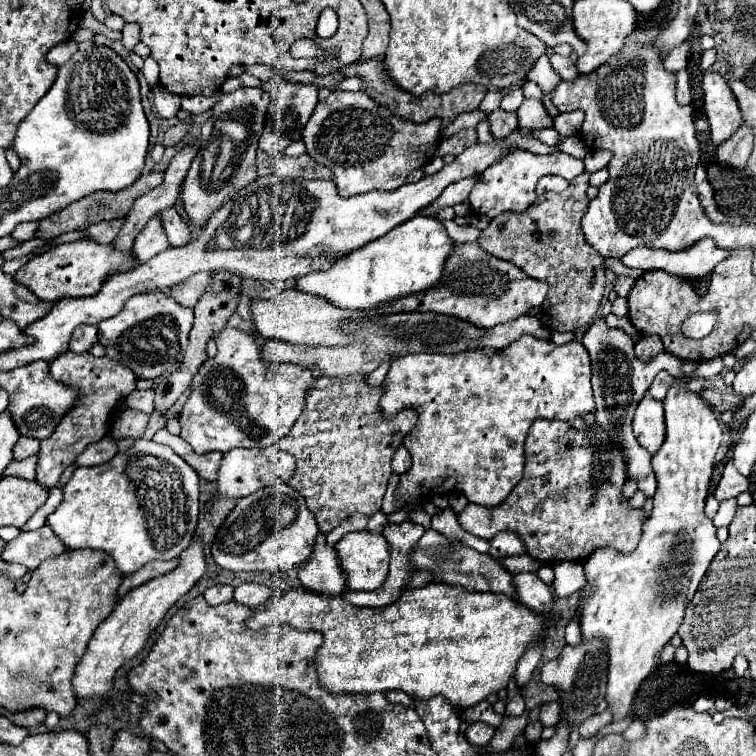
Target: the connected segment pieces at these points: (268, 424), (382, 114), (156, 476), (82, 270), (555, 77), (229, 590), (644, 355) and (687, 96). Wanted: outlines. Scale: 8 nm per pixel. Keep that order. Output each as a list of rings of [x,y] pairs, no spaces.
[[[226,327],[216,337],[218,355],[214,359],[204,361],[196,377],[192,379],[192,393],[180,411],[180,425],[182,425],[182,439],[188,441],[196,453],[210,453],[220,451],[228,453],[236,447],[272,447],[282,437],[286,437],[300,417],[302,409],[306,407],[306,393],[314,387],[314,375],[310,369],[294,363],[266,363],[260,357],[260,347],[256,345],[254,337],[238,331],[234,327]]]
[[[334,91],[328,99],[316,105],[310,121],[302,131],[302,141],[306,145],[308,155],[316,163],[322,163],[332,169],[332,183],[338,187],[338,195],[352,197],[358,193],[366,193],[368,189],[394,189],[404,185],[410,171],[424,167],[434,157],[436,147],[440,143],[440,129],[442,121],[438,117],[424,123],[412,123],[392,115],[390,109],[380,107],[372,97],[362,91]]]
[[[138,439],[128,451],[114,455],[110,461],[106,461],[102,465],[78,467],[74,471],[74,475],[70,477],[70,481],[62,487],[62,491],[64,491],[64,499],[58,505],[58,509],[52,515],[48,515],[48,525],[64,541],[64,545],[68,545],[68,549],[96,549],[96,551],[104,551],[104,553],[112,555],[120,573],[124,573],[124,575],[138,571],[140,567],[144,567],[148,561],[154,561],[154,559],[174,559],[192,543],[192,535],[194,535],[194,529],[198,523],[198,475],[184,459],[180,459],[172,449],[168,449],[164,445],[158,445],[158,443],[146,441],[146,439]]]
[[[80,239],[74,243],[56,245],[50,251],[38,255],[38,257],[32,257],[24,267],[18,269],[14,279],[18,283],[22,283],[24,287],[28,287],[38,299],[56,303],[58,299],[66,299],[66,297],[68,299],[70,297],[92,297],[100,291],[102,281],[106,279],[110,269],[128,271],[128,269],[134,269],[136,265],[138,265],[138,261],[132,255],[116,253],[116,249],[112,249],[112,243],[100,245],[96,241]]]
[[[542,55],[542,57],[534,63],[534,67],[528,71],[526,79],[528,79],[528,81],[534,81],[536,85],[540,85],[540,89],[542,89],[544,93],[550,93],[550,95],[552,95],[554,89],[556,89],[556,85],[558,85],[558,81],[560,81],[560,75],[554,73],[552,67],[548,67],[546,55]]]
[[[214,585],[204,593],[204,599],[208,605],[220,605],[220,603],[232,601],[232,593],[234,593],[234,587],[230,585]]]
[[[642,337],[638,343],[636,343],[636,357],[640,359],[640,361],[648,361],[648,359],[652,359],[654,355],[658,355],[658,353],[662,353],[664,351],[664,345],[662,345],[662,341],[658,339],[658,337]]]
[[[686,69],[679,70],[676,73],[676,101],[680,105],[691,103],[690,75]]]

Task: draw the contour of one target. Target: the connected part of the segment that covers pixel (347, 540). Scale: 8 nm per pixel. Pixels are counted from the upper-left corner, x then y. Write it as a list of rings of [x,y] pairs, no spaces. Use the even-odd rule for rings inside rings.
[[[356,531],[344,535],[334,549],[340,569],[346,575],[346,589],[372,591],[384,583],[388,575],[390,549],[382,535]]]

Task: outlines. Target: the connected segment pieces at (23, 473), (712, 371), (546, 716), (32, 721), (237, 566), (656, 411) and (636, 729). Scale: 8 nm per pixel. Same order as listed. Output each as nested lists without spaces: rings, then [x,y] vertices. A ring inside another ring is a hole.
[[[28,457],[24,461],[12,461],[8,469],[4,469],[6,477],[22,477],[22,479],[34,479],[36,477],[36,463],[38,457]]]
[[[720,356],[709,360],[704,360],[699,363],[697,369],[694,371],[691,377],[703,377],[709,379],[720,373],[723,367],[723,360]]]
[[[544,703],[540,711],[540,723],[546,727],[554,727],[560,719],[560,703]]]
[[[30,709],[30,711],[22,711],[22,713],[10,713],[6,711],[4,715],[8,721],[12,721],[14,725],[20,725],[20,727],[34,727],[34,725],[40,725],[46,721],[46,711],[44,709]]]
[[[278,483],[236,503],[220,525],[210,553],[228,571],[290,571],[308,561],[316,535],[318,525],[304,497],[290,485]]]
[[[648,393],[642,397],[642,401],[636,407],[634,435],[636,435],[638,443],[644,449],[648,449],[650,453],[656,453],[660,449],[664,437],[666,437],[662,401],[656,401]]]
[[[632,721],[632,725],[622,733],[622,737],[626,737],[626,741],[632,741],[636,737],[642,737],[644,735],[644,723],[642,721]]]

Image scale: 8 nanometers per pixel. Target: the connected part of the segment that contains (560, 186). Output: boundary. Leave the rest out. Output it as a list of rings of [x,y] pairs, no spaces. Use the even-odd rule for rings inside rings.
[[[546,175],[538,181],[538,187],[536,187],[536,193],[542,195],[546,191],[564,191],[568,187],[568,181],[564,181],[562,177],[556,177],[556,175]]]

